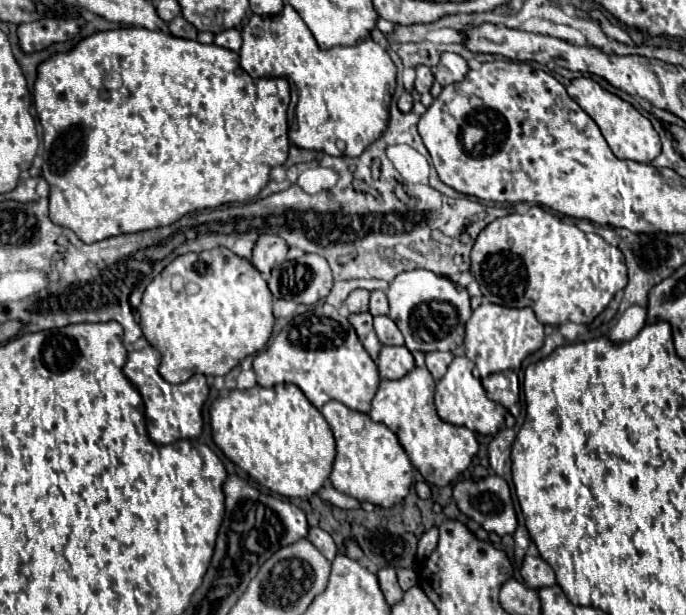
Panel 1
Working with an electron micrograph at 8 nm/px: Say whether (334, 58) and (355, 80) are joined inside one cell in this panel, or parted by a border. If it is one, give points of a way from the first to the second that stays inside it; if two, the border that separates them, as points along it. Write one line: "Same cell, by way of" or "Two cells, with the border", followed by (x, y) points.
Same cell, by way of (341, 67)

